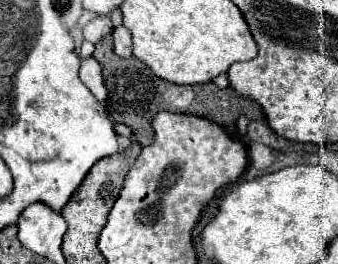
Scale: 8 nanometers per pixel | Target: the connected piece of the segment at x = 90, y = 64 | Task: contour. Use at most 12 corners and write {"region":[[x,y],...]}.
{"region":[[81,59],[81,79],[89,91],[105,101],[107,89],[99,63]]}

